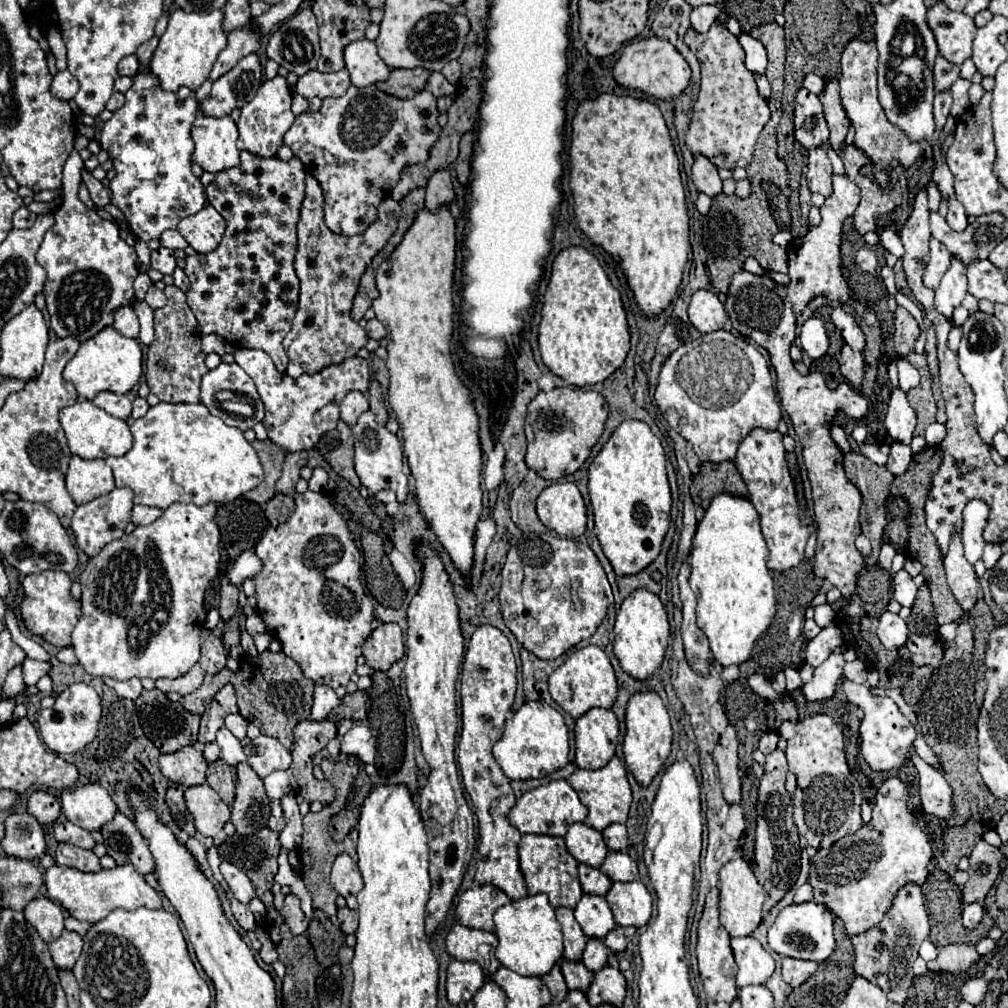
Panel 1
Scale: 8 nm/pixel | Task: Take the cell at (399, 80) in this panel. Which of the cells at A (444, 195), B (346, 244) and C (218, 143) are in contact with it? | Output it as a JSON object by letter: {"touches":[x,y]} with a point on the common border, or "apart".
{"A":"apart","B":"apart","C":"apart"}

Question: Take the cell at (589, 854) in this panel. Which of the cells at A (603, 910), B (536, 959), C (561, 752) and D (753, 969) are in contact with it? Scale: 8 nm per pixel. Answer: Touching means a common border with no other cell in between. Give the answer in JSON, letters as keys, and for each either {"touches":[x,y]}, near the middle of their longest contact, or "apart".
{"A":"apart","B":"apart","C":"apart","D":"apart"}

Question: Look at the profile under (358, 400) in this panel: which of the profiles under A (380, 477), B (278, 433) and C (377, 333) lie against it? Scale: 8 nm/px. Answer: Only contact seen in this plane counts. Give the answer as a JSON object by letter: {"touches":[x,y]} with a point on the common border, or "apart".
{"A":{"touches":[359,417]},"B":{"touches":[345,396]},"C":"apart"}

